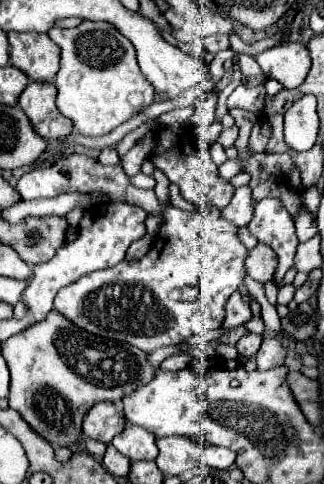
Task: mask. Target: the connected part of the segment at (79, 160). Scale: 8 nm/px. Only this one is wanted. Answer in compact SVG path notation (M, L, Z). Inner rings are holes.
M71 154L65 158L59 158L49 168L35 168L29 174L21 176L17 182L17 192L23 200L35 200L35 198L53 198L61 192L105 192L115 202L127 202L141 206L145 212L155 214L159 212L159 200L153 190L141 190L135 188L129 182L129 176L123 172L121 166L103 166L99 160L83 156L83 154Z

